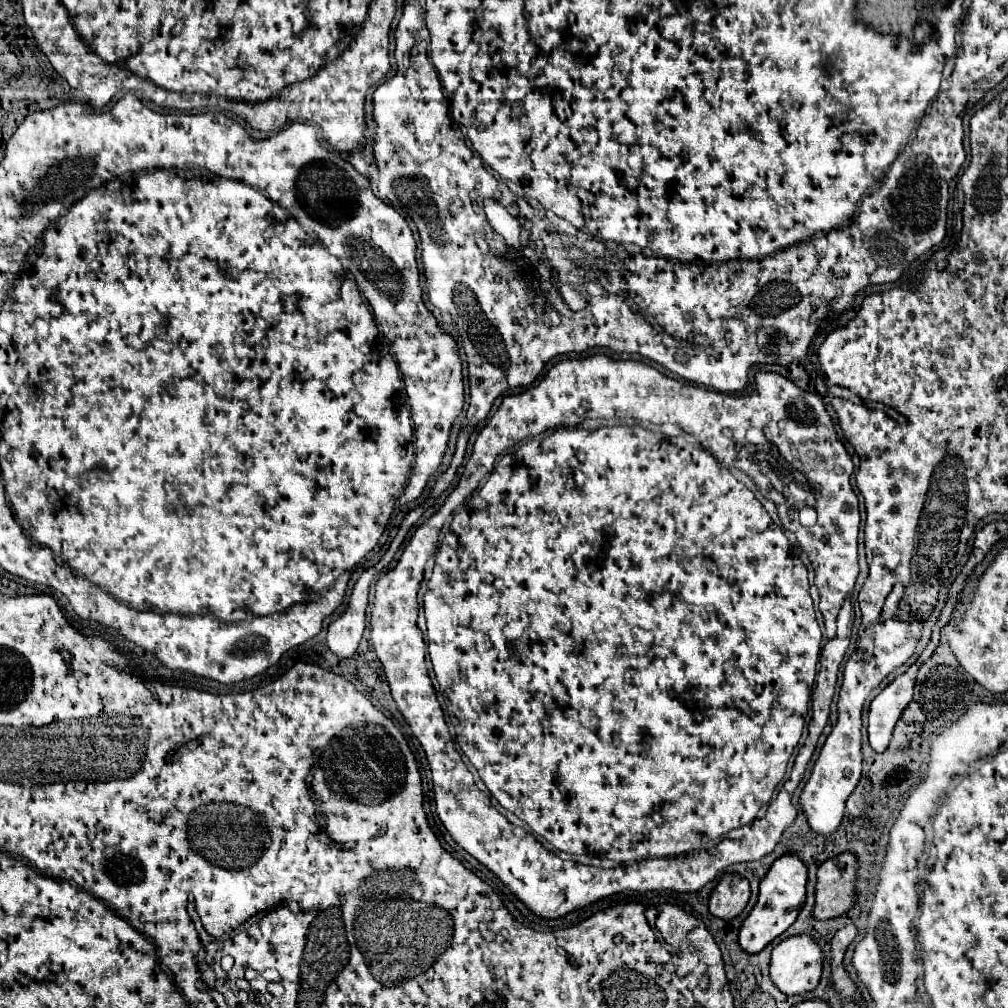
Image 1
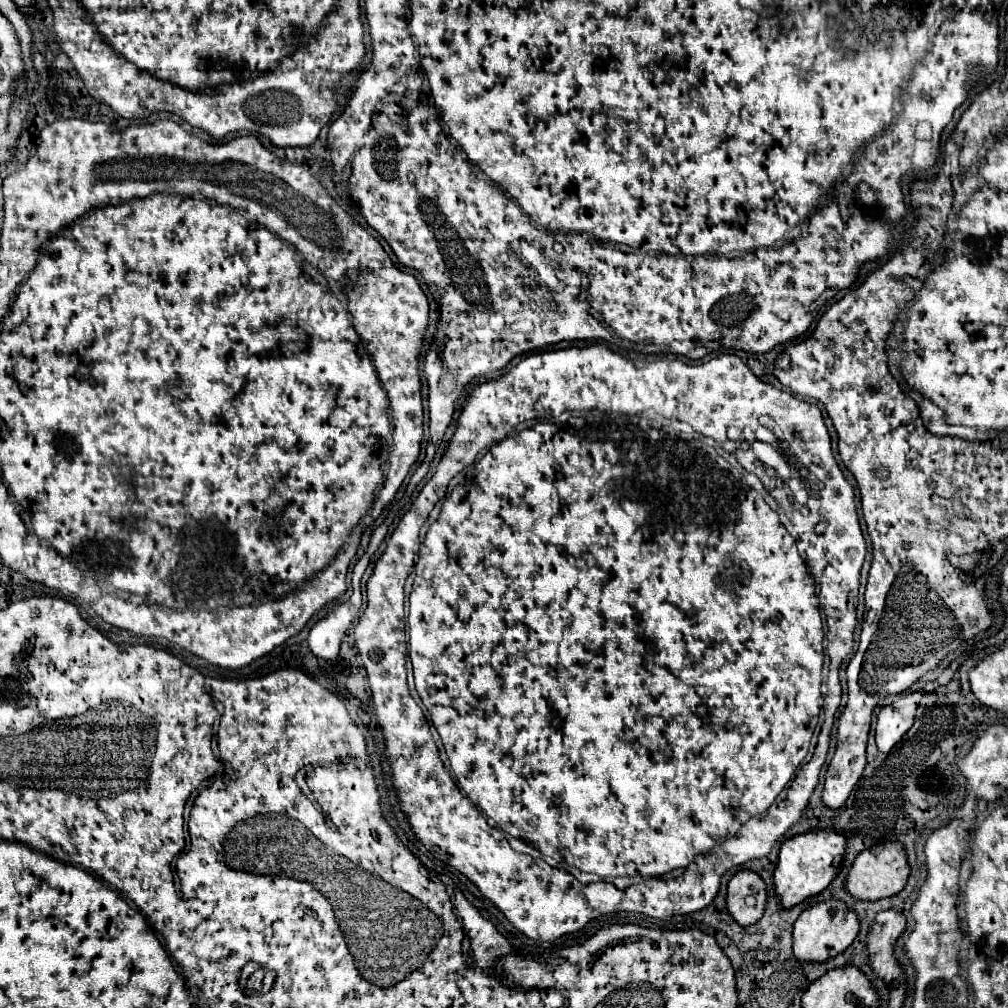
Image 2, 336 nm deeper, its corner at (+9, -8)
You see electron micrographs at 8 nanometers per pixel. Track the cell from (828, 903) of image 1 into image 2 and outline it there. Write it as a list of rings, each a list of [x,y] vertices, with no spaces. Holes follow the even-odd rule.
[[[885,843],[885,845],[877,845],[873,849],[865,849],[863,853],[857,855],[857,859],[847,875],[845,887],[855,899],[877,901],[883,897],[897,895],[905,887],[909,873],[911,873],[911,869],[909,869],[909,861],[907,861],[907,853],[903,849],[903,845],[901,843]]]

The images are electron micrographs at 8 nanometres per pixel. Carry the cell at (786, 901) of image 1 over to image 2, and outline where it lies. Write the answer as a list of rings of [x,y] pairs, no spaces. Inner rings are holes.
[[[813,829],[787,839],[781,845],[779,863],[775,869],[775,891],[783,907],[793,907],[807,897],[821,893],[839,873],[841,861],[845,859],[845,837],[837,829]]]

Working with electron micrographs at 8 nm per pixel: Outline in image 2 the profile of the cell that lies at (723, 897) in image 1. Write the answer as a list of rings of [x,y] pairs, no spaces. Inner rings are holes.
[[[737,871],[727,887],[727,909],[739,925],[757,923],[767,907],[767,885],[755,871]]]

